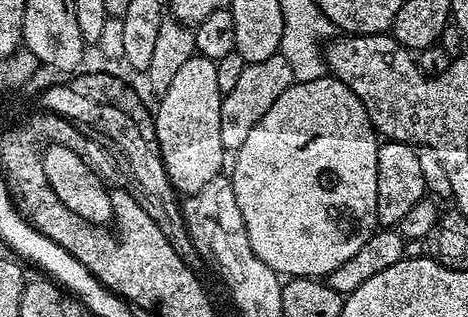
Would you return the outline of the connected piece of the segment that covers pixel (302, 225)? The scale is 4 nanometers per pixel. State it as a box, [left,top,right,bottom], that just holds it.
[228,74,380,278]

